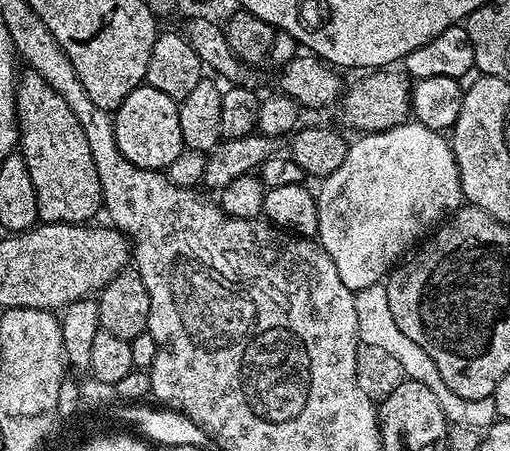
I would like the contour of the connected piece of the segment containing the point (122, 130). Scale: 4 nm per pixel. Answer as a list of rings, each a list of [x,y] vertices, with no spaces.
[[[148,85],[137,87],[117,106],[113,115],[113,136],[119,145],[119,153],[123,153],[131,165],[164,172],[185,147],[183,133],[179,133],[178,100]]]

